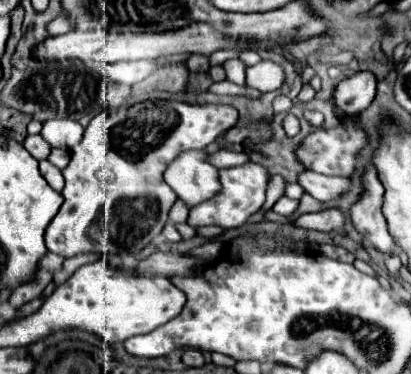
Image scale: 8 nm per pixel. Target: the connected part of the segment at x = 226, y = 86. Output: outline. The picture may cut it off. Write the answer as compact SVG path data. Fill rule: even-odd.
M227 79L221 82L214 82L210 86L209 91L220 95L244 96L250 98L258 98L262 95L262 93L256 89L241 87Z

